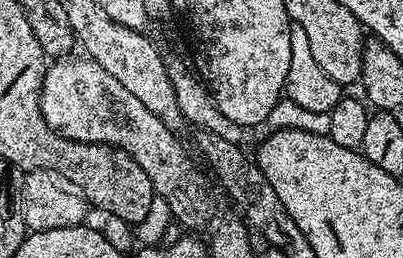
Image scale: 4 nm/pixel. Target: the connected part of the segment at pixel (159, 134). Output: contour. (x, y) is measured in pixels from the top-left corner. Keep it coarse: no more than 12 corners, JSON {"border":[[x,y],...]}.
{"border":[[56,59],[56,133],[126,151],[188,221],[208,181],[177,134],[91,59]]}

